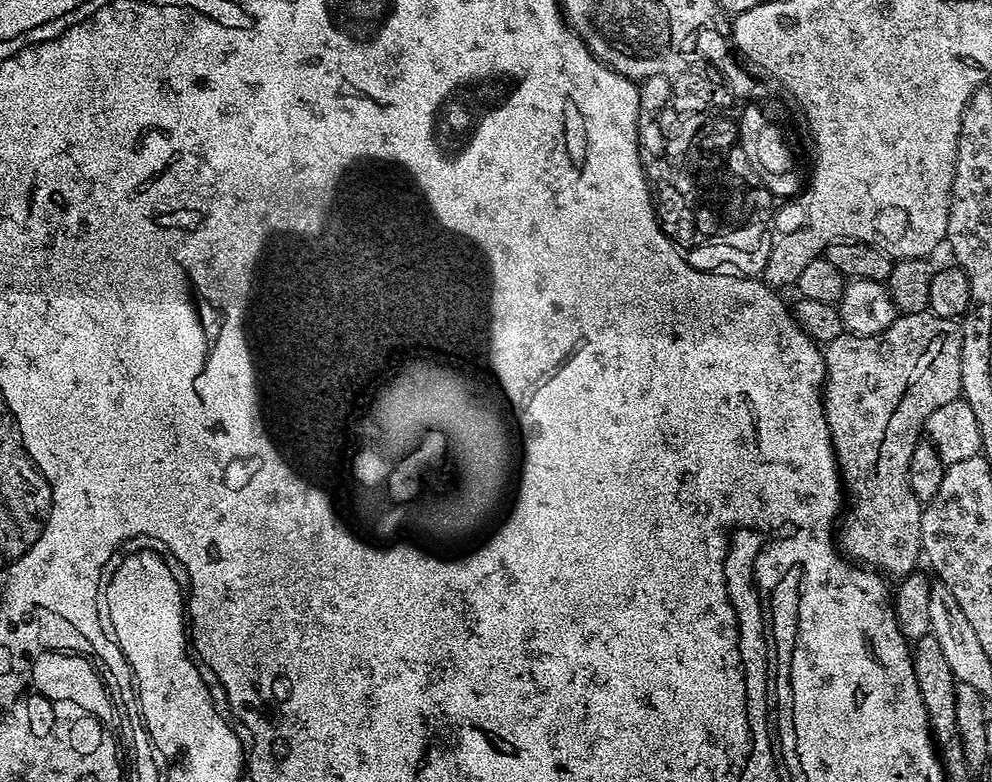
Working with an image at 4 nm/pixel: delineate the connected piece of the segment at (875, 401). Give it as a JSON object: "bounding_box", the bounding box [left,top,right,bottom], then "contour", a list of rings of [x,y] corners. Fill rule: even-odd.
{"bounding_box":[823,311,962,578],"contour":[[[930,311],[918,314],[900,314],[896,321],[886,330],[882,330],[873,336],[854,336],[851,332],[841,332],[838,338],[834,338],[829,344],[823,345],[824,353],[824,413],[826,422],[830,426],[832,445],[836,448],[836,462],[840,466],[840,475],[846,485],[847,495],[852,500],[852,509],[848,512],[848,521],[844,529],[839,529],[838,544],[845,557],[875,570],[885,577],[903,578],[917,571],[919,560],[922,560],[924,547],[922,546],[922,514],[924,509],[922,502],[914,494],[910,486],[910,454],[914,454],[914,446],[921,443],[924,424],[938,410],[938,406],[946,406],[946,402],[954,402],[961,399],[960,383],[962,382],[962,334],[956,320],[947,320],[936,316]]]}

